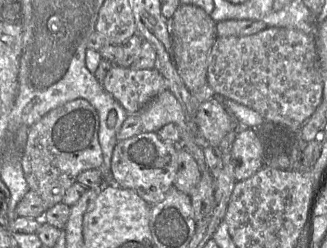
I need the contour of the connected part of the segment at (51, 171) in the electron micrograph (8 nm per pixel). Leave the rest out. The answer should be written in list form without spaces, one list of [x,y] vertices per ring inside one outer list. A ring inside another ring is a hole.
[[[83,98],[52,109],[29,128],[22,152],[22,168],[29,189],[35,191],[48,208],[63,200],[66,191],[82,171],[100,168],[103,164],[98,130],[98,113],[93,105]]]

